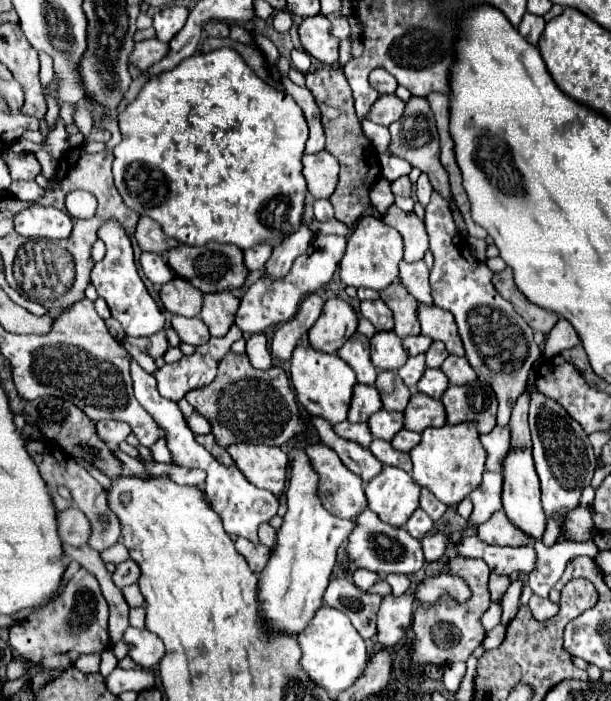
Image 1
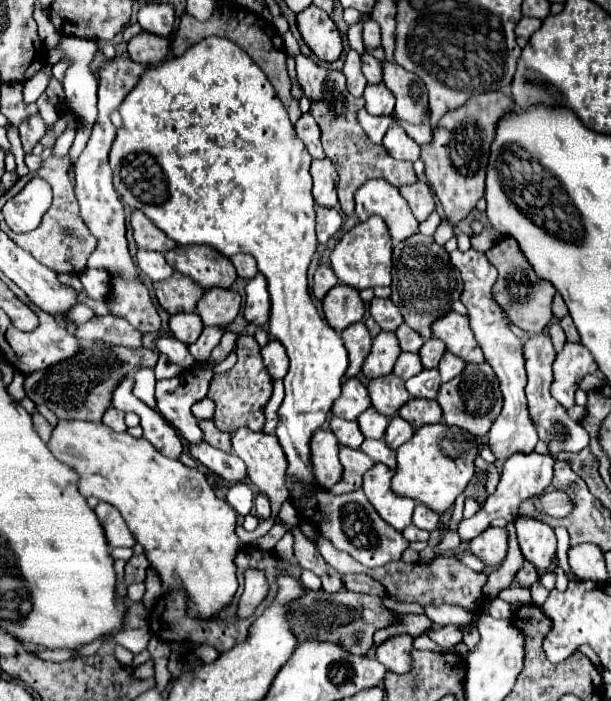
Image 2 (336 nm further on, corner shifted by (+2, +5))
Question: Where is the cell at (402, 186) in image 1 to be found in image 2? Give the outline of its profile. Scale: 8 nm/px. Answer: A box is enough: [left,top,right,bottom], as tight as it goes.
[400,181,434,221]

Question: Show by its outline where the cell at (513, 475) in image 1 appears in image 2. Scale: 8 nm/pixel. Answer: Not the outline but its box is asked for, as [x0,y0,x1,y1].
[514,517,556,573]

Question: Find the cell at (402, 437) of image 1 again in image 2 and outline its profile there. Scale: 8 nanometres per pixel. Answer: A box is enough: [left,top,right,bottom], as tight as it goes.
[384,415,414,449]

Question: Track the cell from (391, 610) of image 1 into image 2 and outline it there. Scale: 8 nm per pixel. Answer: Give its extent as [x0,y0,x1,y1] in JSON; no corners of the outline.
[376,635,412,673]

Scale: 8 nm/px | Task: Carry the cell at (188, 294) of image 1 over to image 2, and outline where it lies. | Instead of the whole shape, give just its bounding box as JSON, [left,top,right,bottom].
[154,271,204,315]

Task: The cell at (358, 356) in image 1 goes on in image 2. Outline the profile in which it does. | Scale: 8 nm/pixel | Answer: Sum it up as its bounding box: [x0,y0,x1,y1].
[342,321,372,377]

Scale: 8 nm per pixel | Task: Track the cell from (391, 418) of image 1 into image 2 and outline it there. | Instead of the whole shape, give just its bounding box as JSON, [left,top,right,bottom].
[358,407,388,439]

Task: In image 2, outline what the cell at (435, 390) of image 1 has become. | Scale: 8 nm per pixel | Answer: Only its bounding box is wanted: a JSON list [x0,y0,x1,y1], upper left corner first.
[406,369,440,399]

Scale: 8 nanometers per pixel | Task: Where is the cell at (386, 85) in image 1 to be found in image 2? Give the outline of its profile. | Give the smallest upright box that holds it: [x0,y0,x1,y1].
[362,55,382,83]

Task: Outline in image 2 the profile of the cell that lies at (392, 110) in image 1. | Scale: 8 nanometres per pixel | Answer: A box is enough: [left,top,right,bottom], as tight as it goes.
[364,83,394,115]

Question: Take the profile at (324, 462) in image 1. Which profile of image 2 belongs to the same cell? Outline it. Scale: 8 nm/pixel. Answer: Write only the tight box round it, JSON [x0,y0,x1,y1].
[310,429,342,489]

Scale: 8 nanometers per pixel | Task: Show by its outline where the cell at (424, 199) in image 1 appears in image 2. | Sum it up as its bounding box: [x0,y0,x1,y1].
[382,119,420,163]

